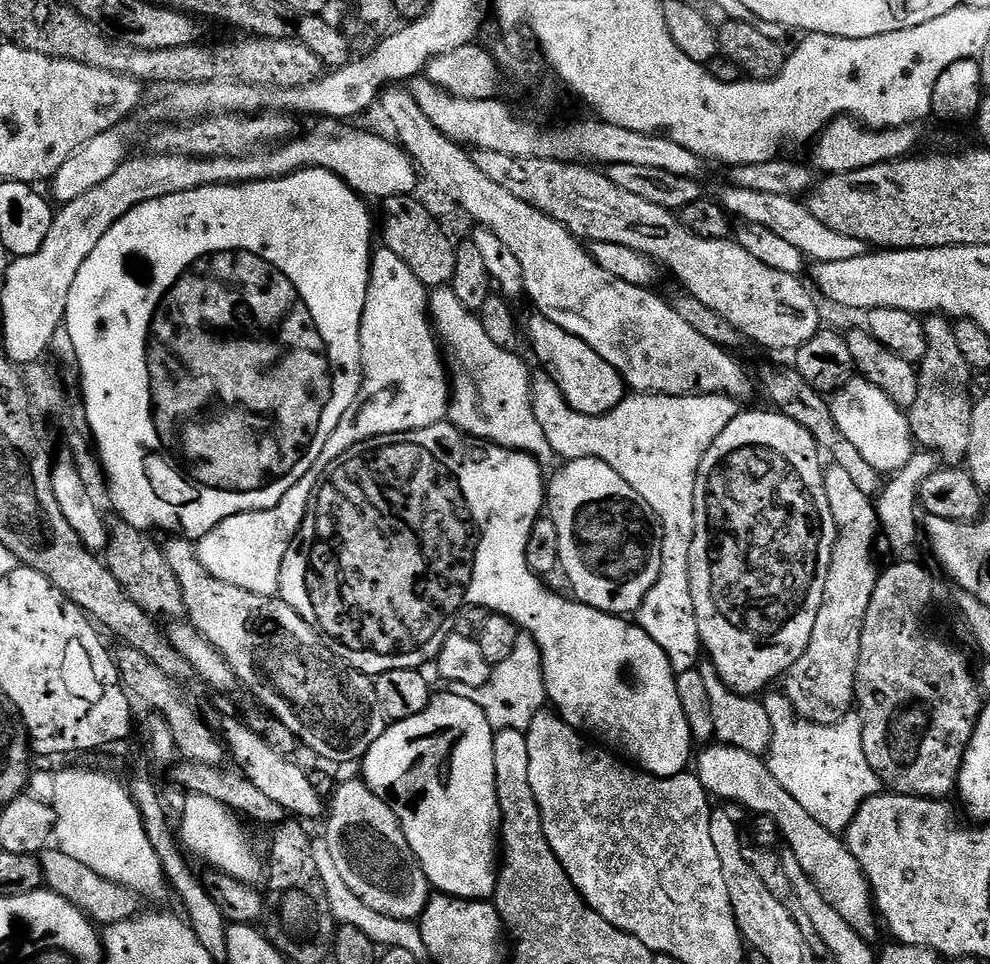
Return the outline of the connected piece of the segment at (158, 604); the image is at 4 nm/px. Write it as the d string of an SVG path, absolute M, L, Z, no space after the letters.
M115 518L108 524L108 556L106 555L106 563L110 574L114 574L114 578L118 578L118 586L122 586L122 590L126 590L128 599L138 602L138 606L142 606L142 610L147 612L153 618L161 618L160 616L176 616L172 618L180 618L185 615L184 599L182 598L182 586L178 586L176 575L164 558L164 551L159 543L155 544L151 540L147 531L134 527L133 524L127 524L122 518Z

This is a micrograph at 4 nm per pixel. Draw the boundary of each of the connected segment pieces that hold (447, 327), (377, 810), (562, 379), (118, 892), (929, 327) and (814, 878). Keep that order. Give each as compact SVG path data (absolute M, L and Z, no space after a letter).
M441 286L431 293L428 301L430 319L442 349L442 359L450 373L450 399L448 401L447 419L459 431L466 433L481 442L498 448L513 448L525 456L532 456L541 469L548 470L552 463L557 463L556 452L546 439L542 430L542 422L534 414L532 405L533 375L528 374L528 368L519 360L516 352L502 350L502 346L494 346L490 342L486 330L482 330L479 315L471 312L462 302L458 302L458 294L450 286Z
M363 779L348 780L340 784L326 808L328 820L328 856L332 859L332 868L342 874L342 882L370 906L370 910L378 910L378 914L386 914L399 920L419 921L426 910L430 899L430 885L414 850L410 850L410 842L406 842L406 834L390 806L370 790Z
M532 314L526 324L526 340L532 343L532 352L541 364L543 375L551 378L558 386L565 402L574 410L591 416L604 416L618 406L626 395L624 379L606 358L599 356L582 338L570 334L562 326L550 322L544 316Z
M49 847L39 853L38 859L47 891L66 898L66 902L70 902L97 925L107 926L123 920L133 920L141 911L142 900L135 892L124 888L121 884L103 880L97 872L90 870L90 866L78 862L78 858L70 858L70 854L60 851L59 847Z
M932 314L924 320L926 330L926 354L920 359L918 371L918 398L914 398L914 406L910 410L910 423L915 443L921 449L936 453L948 466L960 466L967 461L970 450L970 414L974 397L969 392L969 384L973 373L966 358L962 358L962 350L958 350L958 338L954 338L954 324L949 317Z
M719 742L703 750L705 752L697 760L695 757L694 774L702 782L709 797L733 800L734 803L749 808L756 816L774 818L780 828L783 843L788 843L787 847L794 854L794 858L798 858L798 866L802 866L806 877L817 887L826 903L840 914L864 941L874 941L876 924L878 928L878 913L874 907L872 888L862 866L858 865L857 859L850 854L843 839L810 817L806 809L782 787L782 782L774 778L774 774L761 757Z

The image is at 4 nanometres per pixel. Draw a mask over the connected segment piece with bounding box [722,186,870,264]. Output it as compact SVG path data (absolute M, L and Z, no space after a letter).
M728 186L722 198L722 205L729 217L737 218L739 221L758 222L758 226L766 226L766 230L779 234L783 240L797 247L804 257L816 264L846 262L850 258L865 256L870 250L869 245L858 238L838 234L838 230L830 230L830 226L824 226L818 218L814 218L814 214L810 214L807 203L790 196L762 194L759 190Z

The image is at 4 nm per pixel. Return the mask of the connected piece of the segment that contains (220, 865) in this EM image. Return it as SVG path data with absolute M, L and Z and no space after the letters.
M189 795L187 799L188 801L184 804L184 813L180 816L180 824L178 820L178 840L180 844L189 853L192 851L198 859L205 860L210 867L216 868L212 870L215 870L217 873L229 876L235 880L241 880L244 884L255 885L259 876L261 879L262 864L260 868L260 860L252 853L252 848L248 845L248 838L240 826L241 821L237 819L237 813L229 810L222 802L214 802L214 798Z

